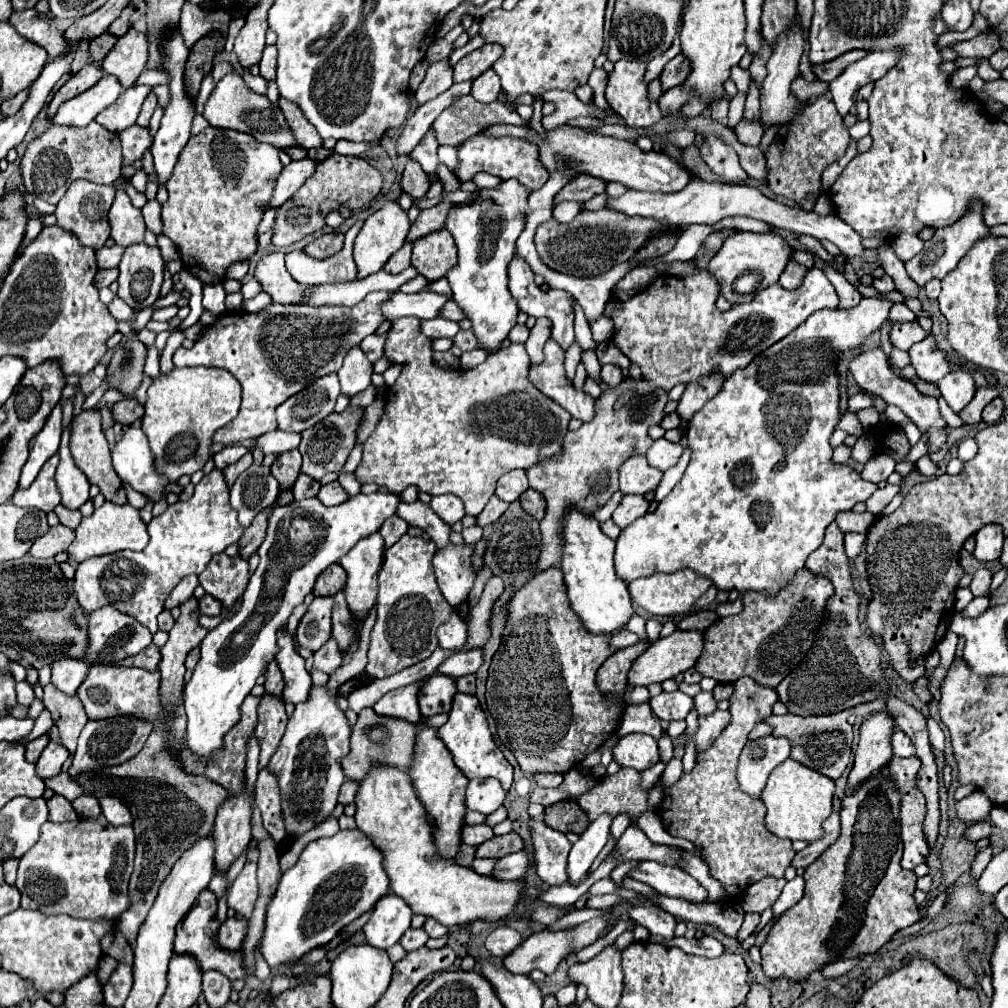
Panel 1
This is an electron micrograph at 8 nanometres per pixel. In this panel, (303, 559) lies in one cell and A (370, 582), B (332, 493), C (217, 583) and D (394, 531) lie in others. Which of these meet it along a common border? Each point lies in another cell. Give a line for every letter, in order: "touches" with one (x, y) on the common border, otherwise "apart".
A: touches (356, 543)
B: touches (331, 506)
C: touches (246, 587)
D: touches (385, 520)

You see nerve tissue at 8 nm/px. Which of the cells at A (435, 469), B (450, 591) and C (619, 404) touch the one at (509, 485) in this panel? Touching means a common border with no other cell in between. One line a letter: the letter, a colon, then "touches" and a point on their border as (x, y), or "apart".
A: touches (503, 474)
B: apart
C: touches (527, 479)

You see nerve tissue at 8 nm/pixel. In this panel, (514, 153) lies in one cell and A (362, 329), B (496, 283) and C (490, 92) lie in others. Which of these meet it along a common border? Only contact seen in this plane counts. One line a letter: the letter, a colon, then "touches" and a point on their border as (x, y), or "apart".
A: apart
B: touches (517, 182)
C: apart

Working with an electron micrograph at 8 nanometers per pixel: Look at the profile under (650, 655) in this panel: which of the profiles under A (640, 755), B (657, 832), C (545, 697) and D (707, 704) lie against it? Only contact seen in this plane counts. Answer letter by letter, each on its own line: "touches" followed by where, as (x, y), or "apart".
A: apart
B: apart
C: apart
D: apart

